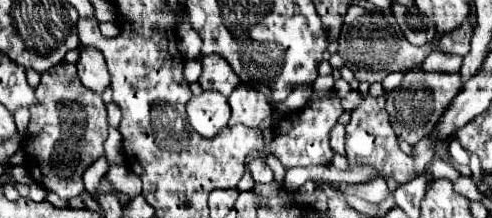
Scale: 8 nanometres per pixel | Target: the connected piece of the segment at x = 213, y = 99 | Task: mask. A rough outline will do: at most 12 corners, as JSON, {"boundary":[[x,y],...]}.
{"boundary":[[221,93],[187,103],[189,125],[201,137],[227,127],[231,109]]}

